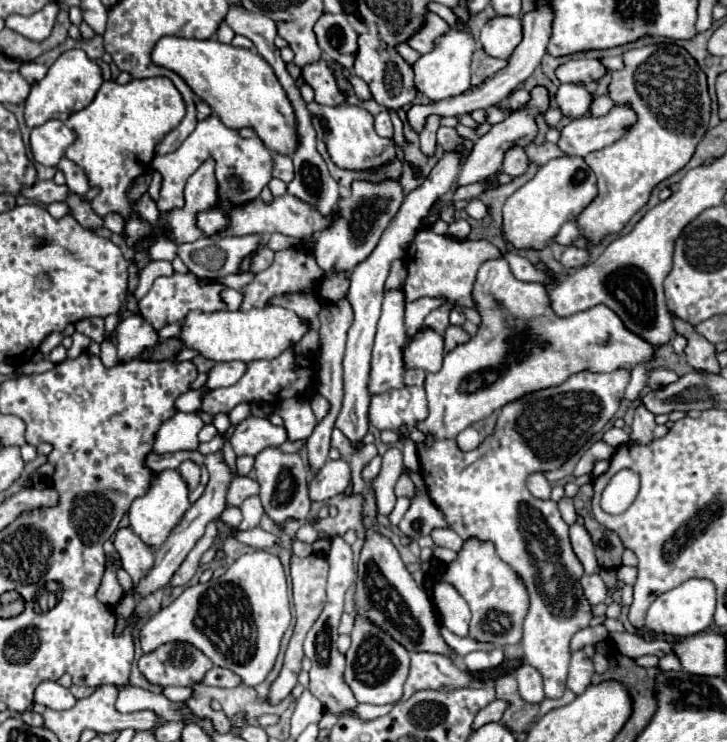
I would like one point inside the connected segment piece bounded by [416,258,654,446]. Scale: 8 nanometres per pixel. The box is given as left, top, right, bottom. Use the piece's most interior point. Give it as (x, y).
(522, 346)

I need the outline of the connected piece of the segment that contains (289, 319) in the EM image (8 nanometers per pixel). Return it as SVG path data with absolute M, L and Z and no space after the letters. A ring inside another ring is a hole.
M266 306L266 308L252 308L250 312L190 312L180 322L180 340L186 348L196 350L200 356L214 360L214 362L230 362L230 360L272 360L284 352L284 348L294 346L304 334L308 326L290 310L282 306Z

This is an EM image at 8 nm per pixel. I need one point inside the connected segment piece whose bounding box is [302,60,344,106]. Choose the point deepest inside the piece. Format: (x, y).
(318, 75)

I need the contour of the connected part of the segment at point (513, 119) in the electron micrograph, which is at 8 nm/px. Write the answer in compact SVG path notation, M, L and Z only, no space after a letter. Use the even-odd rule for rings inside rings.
M536 86L530 94L532 94L532 100L530 100L528 106L524 106L522 110L512 112L504 122L494 124L484 136L480 136L480 138L474 142L474 146L472 146L472 150L470 150L470 154L468 154L468 158L466 158L466 162L464 162L462 168L460 168L460 176L458 176L458 180L456 180L458 186L468 186L468 184L474 184L474 182L482 182L482 180L492 178L492 176L500 170L500 164L502 164L502 160L504 160L504 148L512 148L512 144L526 146L528 142L534 140L534 136L536 136L534 116L536 116L536 114L544 114L544 112L548 110L550 98L548 98L548 92L546 92L544 86Z

